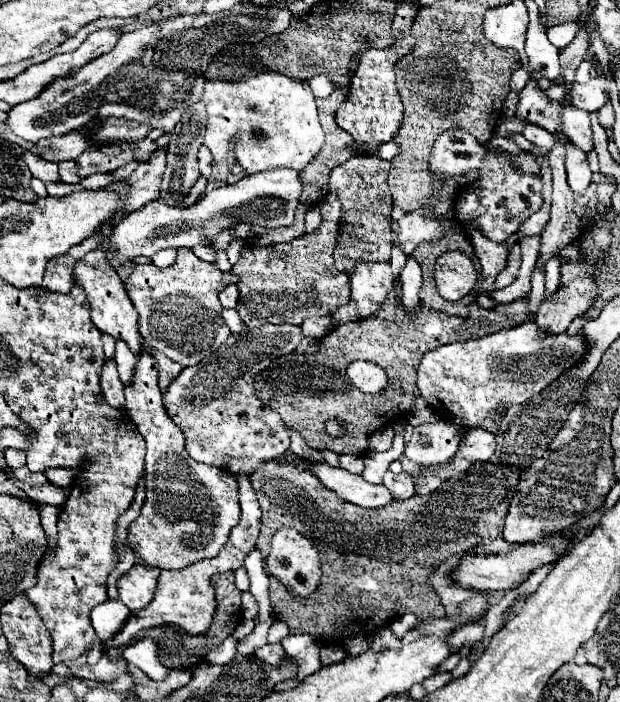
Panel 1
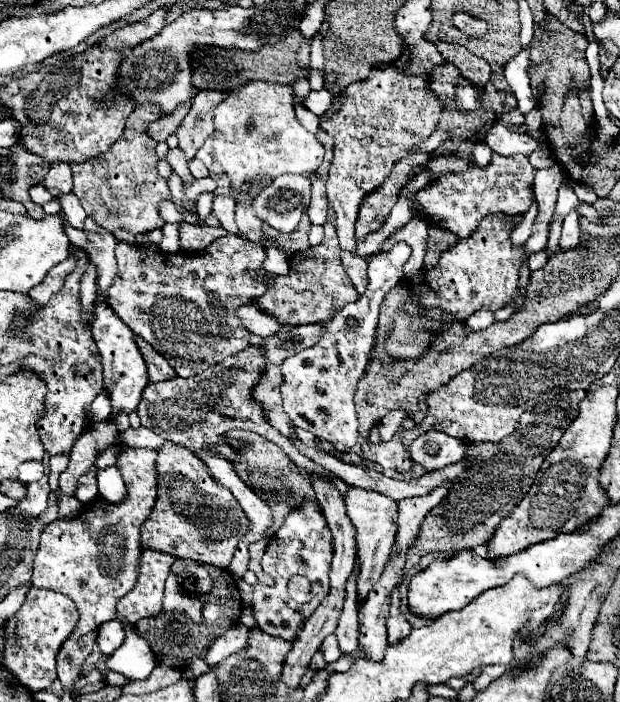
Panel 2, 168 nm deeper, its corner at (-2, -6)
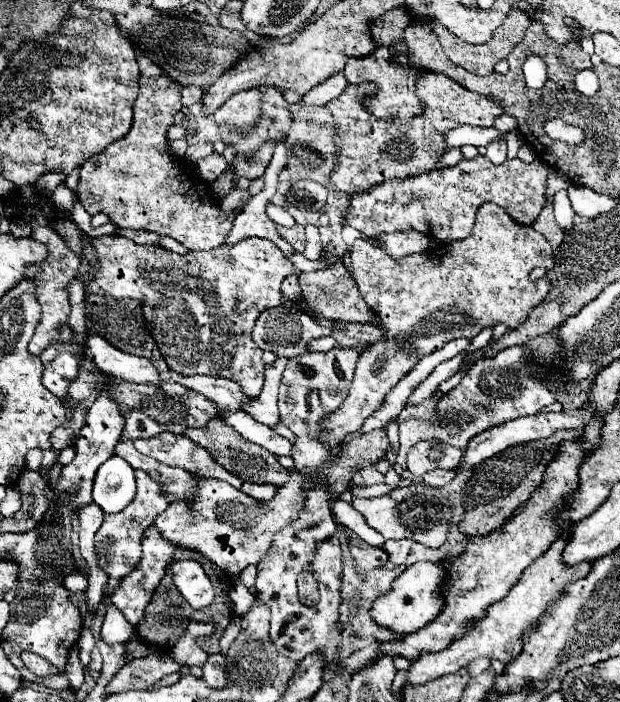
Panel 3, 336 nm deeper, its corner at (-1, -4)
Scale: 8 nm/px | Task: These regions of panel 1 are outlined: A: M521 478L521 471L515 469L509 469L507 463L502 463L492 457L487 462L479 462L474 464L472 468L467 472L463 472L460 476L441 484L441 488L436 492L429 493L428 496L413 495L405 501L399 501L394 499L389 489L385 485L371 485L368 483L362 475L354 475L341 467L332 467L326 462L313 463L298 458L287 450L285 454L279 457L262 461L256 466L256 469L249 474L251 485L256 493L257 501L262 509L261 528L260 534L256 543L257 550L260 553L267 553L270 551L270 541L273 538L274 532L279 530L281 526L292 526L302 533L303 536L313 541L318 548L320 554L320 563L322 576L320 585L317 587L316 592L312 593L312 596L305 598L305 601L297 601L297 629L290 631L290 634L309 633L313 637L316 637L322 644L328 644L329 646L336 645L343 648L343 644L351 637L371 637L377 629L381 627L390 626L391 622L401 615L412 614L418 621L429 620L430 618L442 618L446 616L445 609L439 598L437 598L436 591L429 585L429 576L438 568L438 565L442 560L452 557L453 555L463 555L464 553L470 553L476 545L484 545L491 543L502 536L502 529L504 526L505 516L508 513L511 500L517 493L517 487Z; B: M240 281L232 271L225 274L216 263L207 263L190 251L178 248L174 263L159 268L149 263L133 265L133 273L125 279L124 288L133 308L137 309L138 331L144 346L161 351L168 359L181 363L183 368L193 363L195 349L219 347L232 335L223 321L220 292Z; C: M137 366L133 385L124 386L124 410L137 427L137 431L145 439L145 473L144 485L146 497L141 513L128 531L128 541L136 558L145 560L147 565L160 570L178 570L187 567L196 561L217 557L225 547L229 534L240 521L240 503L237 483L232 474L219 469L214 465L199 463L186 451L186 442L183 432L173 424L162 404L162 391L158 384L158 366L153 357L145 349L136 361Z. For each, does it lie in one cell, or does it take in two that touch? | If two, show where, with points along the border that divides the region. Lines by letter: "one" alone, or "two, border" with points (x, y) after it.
A: two, border (281, 456), (302, 462), (326, 486), (354, 504), (376, 508), (388, 504), (393, 498)
B: one
C: one

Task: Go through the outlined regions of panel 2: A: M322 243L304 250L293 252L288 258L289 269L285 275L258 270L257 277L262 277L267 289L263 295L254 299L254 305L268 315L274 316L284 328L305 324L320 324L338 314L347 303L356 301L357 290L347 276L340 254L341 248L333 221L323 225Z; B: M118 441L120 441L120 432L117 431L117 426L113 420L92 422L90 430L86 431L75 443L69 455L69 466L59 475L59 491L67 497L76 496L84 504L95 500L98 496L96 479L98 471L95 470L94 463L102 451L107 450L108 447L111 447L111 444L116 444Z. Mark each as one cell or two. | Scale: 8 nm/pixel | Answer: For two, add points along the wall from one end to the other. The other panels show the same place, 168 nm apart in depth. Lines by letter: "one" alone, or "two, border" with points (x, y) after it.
A: one
B: two, border (93, 466), (77, 480), (74, 491), (75, 495)

